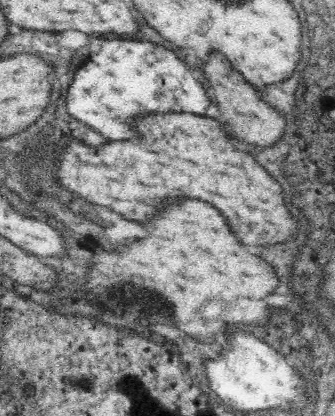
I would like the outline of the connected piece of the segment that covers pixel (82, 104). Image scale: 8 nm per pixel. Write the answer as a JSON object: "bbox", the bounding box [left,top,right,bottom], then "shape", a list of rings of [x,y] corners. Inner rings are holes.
{"bbox":[66,39,214,141],"shape":[[[104,39],[102,49],[88,57],[88,61],[76,71],[74,81],[66,95],[68,113],[80,123],[88,123],[106,139],[122,141],[138,137],[134,129],[134,119],[152,117],[152,115],[198,115],[204,117],[206,109],[214,105],[212,95],[206,95],[206,87],[194,79],[190,67],[180,61],[170,49],[164,49],[160,43],[140,43],[140,41],[124,41],[124,39]]]}

